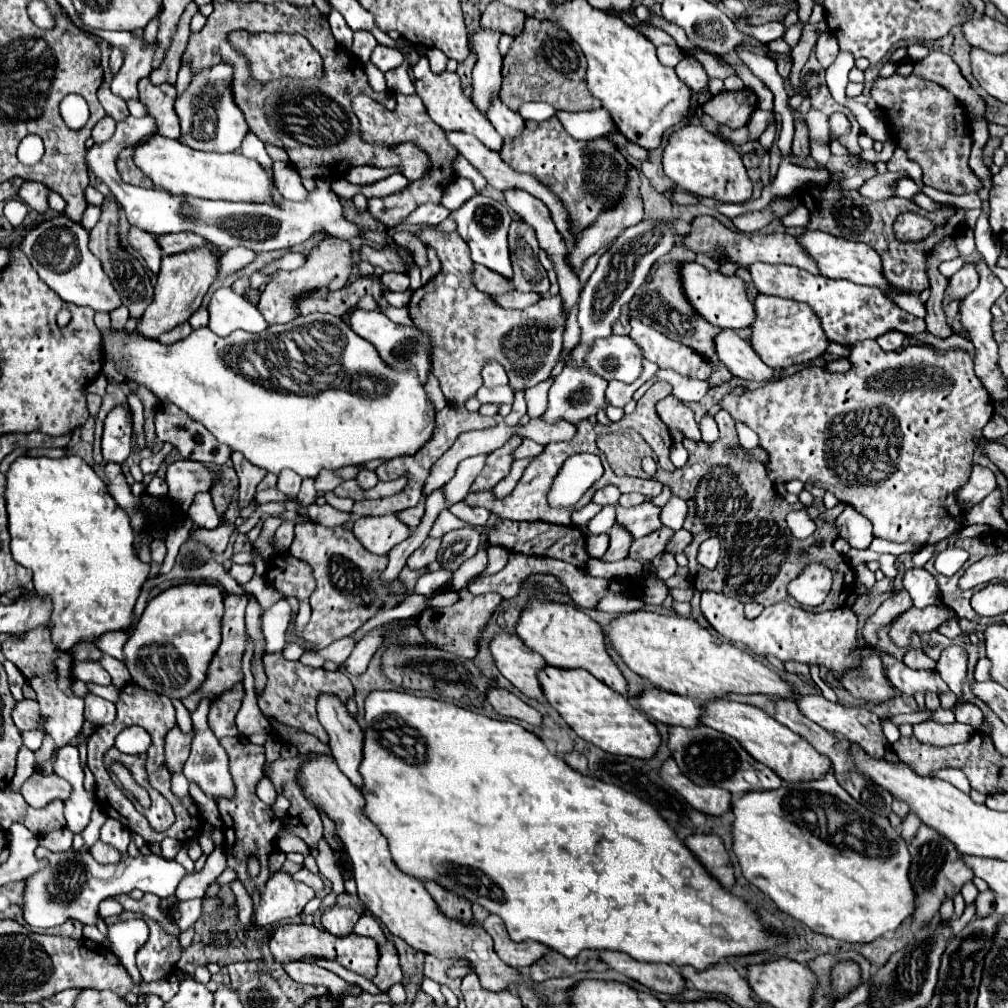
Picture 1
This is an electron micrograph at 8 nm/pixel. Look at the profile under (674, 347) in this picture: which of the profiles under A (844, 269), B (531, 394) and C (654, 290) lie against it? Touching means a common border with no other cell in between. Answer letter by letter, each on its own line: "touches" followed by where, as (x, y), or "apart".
A: apart
B: apart
C: touches (675, 340)

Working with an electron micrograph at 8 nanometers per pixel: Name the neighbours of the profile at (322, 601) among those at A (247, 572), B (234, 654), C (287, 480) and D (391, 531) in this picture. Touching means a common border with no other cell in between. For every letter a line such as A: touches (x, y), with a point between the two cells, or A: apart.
A: apart
B: apart
C: apart
D: touches (364, 545)

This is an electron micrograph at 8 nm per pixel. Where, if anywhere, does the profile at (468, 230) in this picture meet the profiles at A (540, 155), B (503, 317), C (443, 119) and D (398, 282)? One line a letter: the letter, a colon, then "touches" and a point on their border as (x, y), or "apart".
A: apart
B: touches (468, 246)
C: apart
D: apart

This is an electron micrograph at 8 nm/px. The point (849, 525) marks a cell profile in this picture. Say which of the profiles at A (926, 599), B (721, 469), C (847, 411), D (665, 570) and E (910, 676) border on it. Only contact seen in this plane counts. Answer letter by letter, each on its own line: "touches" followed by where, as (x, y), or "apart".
A: apart
B: touches (836, 523)
C: touches (863, 516)
D: apart
E: apart

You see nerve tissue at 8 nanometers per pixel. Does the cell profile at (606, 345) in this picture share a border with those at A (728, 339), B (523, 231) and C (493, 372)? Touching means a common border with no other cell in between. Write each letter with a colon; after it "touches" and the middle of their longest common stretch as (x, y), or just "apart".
A: apart
B: apart
C: apart

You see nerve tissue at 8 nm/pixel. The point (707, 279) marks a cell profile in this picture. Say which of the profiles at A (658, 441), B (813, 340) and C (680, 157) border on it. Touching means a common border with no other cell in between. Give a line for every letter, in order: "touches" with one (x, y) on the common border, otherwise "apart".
A: apart
B: touches (755, 314)
C: apart

